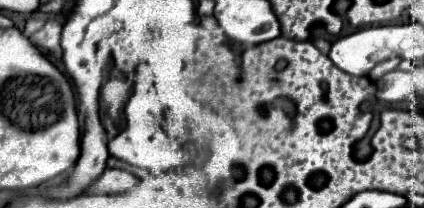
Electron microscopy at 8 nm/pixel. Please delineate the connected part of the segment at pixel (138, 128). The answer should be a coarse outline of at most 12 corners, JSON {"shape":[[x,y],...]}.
{"shape":[[144,62],[126,80],[128,126],[108,140],[110,156],[154,172],[196,160],[166,138]]}

